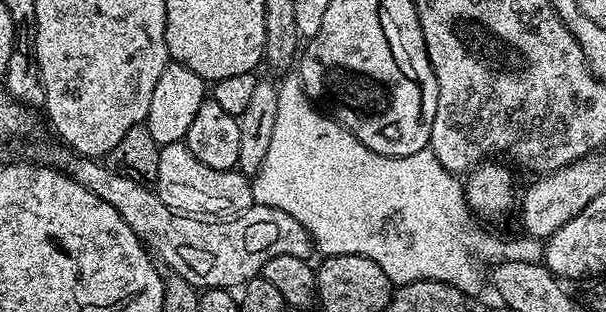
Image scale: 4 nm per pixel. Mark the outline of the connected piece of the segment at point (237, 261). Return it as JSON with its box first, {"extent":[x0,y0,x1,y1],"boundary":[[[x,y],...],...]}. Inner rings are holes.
{"extent":[49,146,312,290],"boundary":[[[59,146],[49,164],[50,167],[62,170],[73,182],[85,186],[85,190],[97,194],[101,202],[109,202],[109,206],[113,206],[113,210],[125,218],[125,226],[129,226],[129,230],[133,230],[133,234],[137,234],[137,238],[162,263],[200,290],[242,289],[248,280],[260,275],[265,262],[269,262],[269,258],[277,258],[277,254],[293,254],[293,258],[305,261],[312,259],[311,236],[305,226],[301,226],[297,218],[289,218],[285,210],[254,203],[240,216],[230,218],[185,216],[165,206],[165,202],[161,202],[158,194],[148,185],[133,182],[133,178],[125,178],[109,170],[106,163],[81,156],[66,146]]]}

